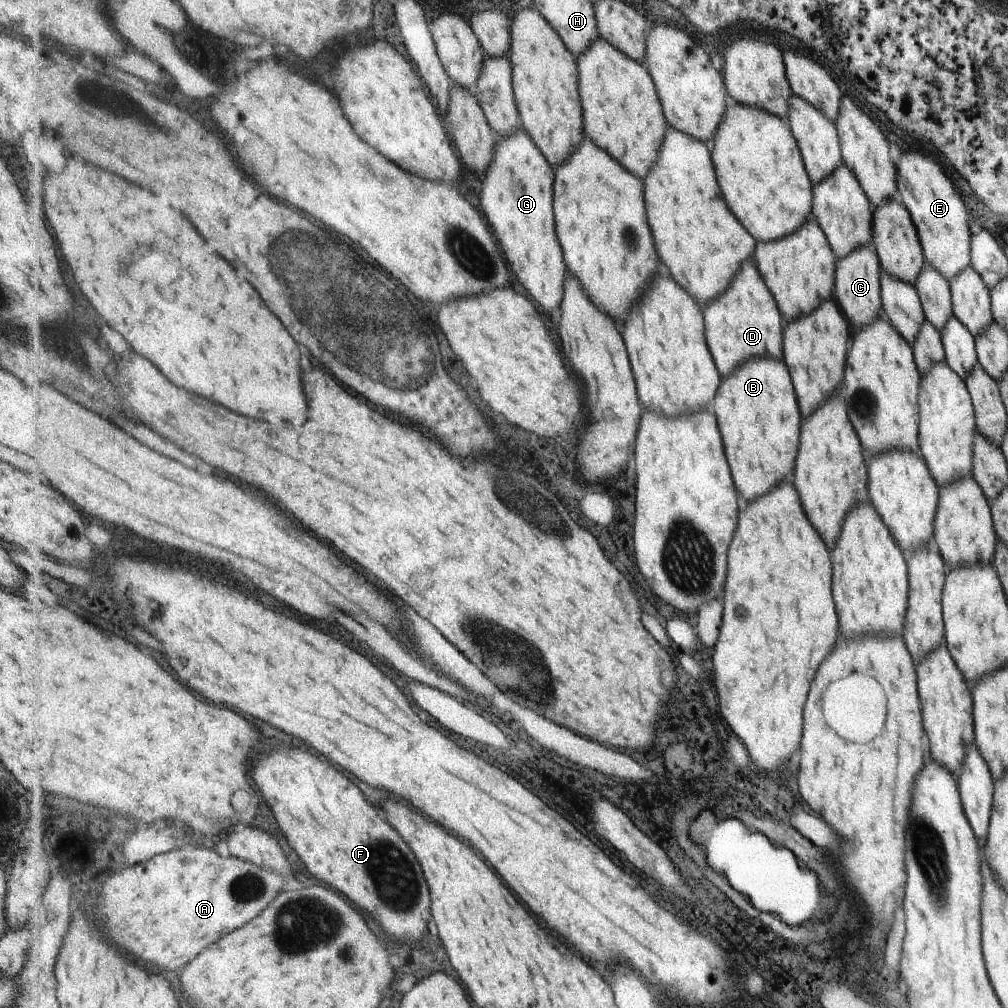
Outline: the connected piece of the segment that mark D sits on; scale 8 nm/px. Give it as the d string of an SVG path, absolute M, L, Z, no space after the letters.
M753 259L743 264L741 272L731 282L727 292L711 300L702 311L706 324L707 344L710 345L715 364L718 365L723 377L729 378L733 372L737 372L738 368L753 358L784 360L786 323L774 293L766 285L766 280L763 280L762 273Z

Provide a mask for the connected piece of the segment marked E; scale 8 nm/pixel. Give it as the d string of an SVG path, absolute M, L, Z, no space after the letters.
M919 152L901 153L898 168L899 202L910 213L922 244L927 262L945 278L951 280L965 272L970 264L969 232L963 202L941 168Z

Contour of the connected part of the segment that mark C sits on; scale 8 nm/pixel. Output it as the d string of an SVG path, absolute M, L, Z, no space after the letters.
M862 246L847 258L838 259L835 300L846 315L853 330L869 326L882 313L881 265L872 246Z

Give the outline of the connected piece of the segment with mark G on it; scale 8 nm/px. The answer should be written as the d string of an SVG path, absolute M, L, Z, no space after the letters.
M524 128L509 138L498 138L495 160L484 176L481 206L495 230L504 256L521 284L539 304L555 312L566 295L567 263L558 237L554 211L556 171Z

